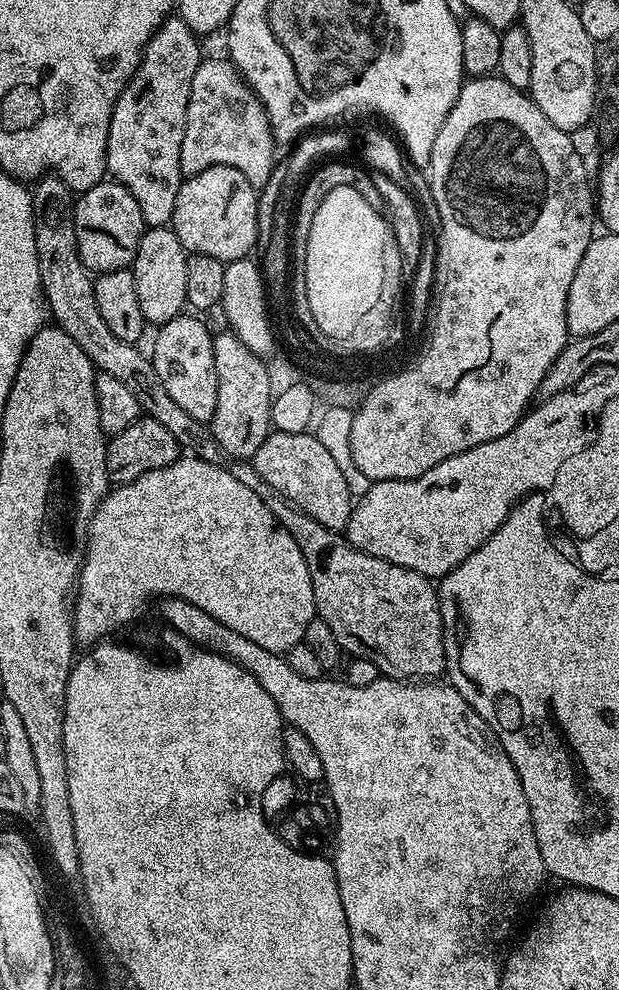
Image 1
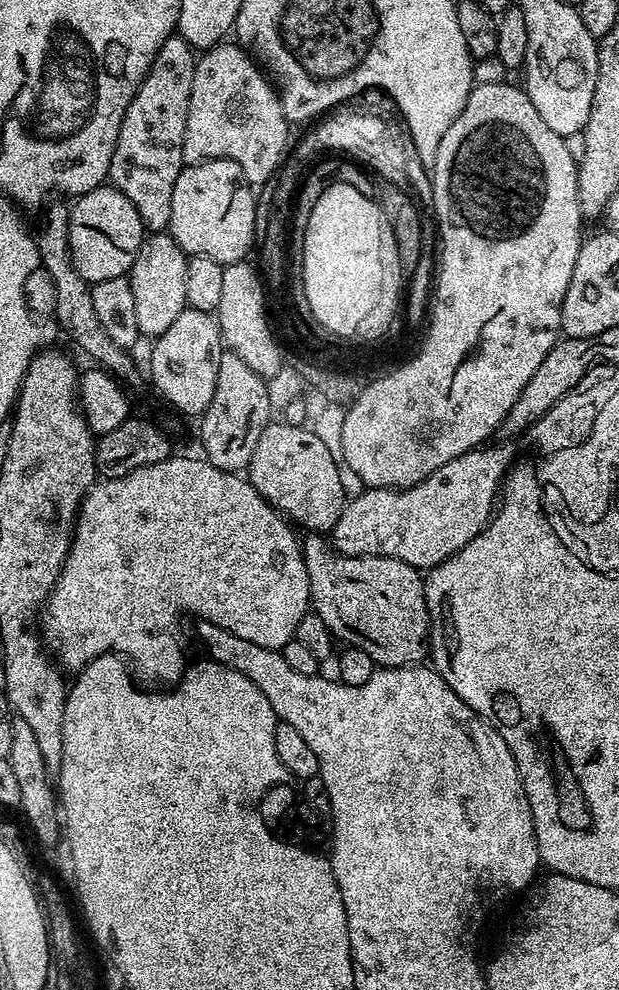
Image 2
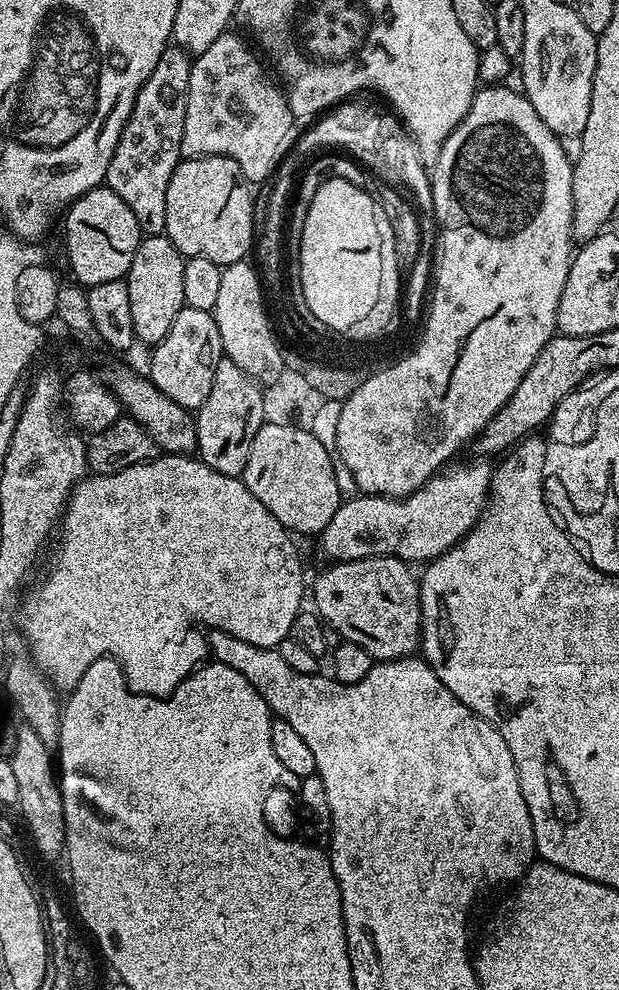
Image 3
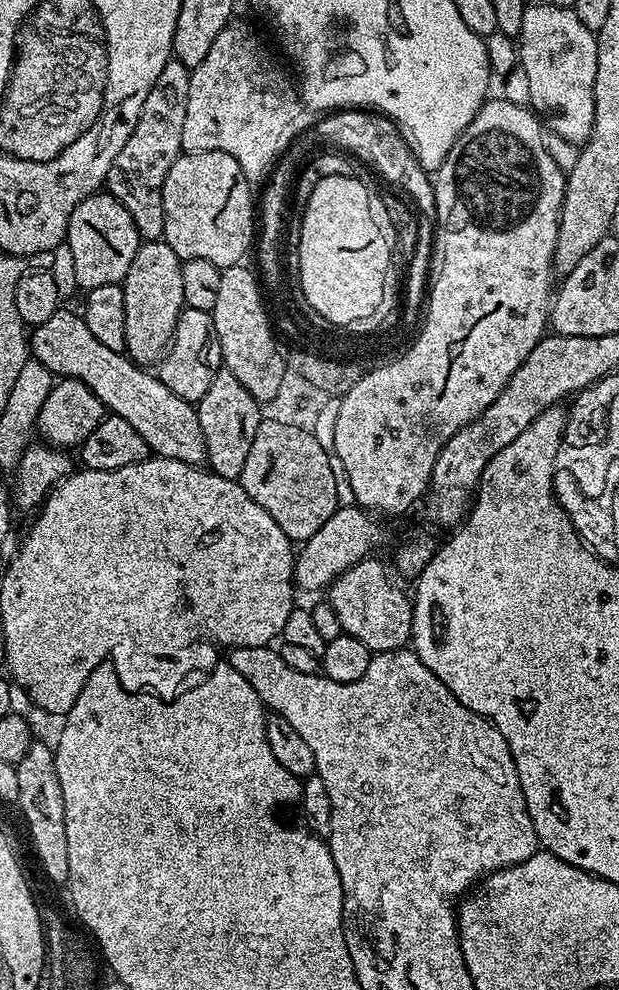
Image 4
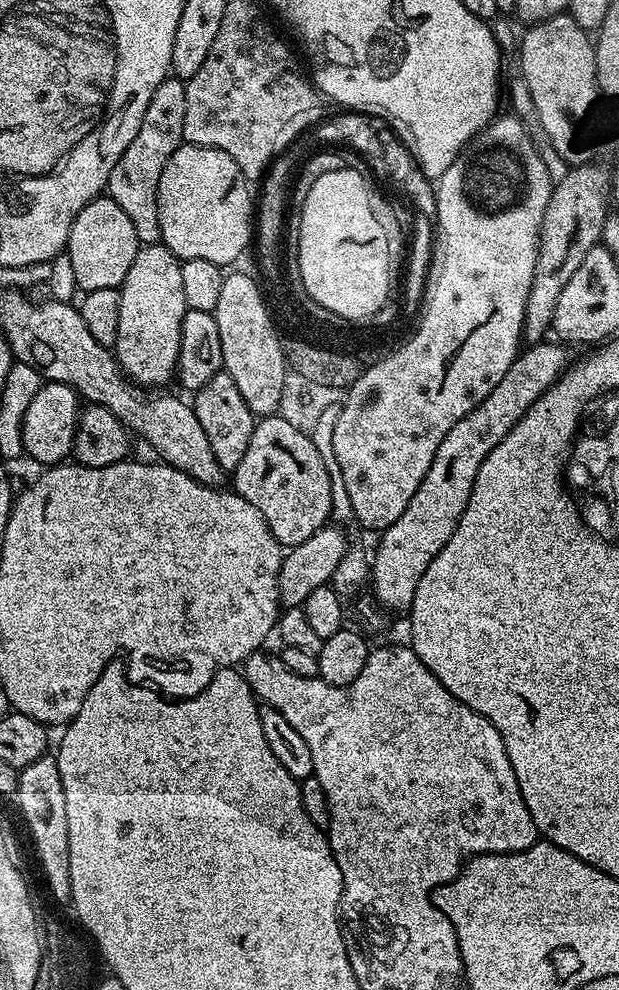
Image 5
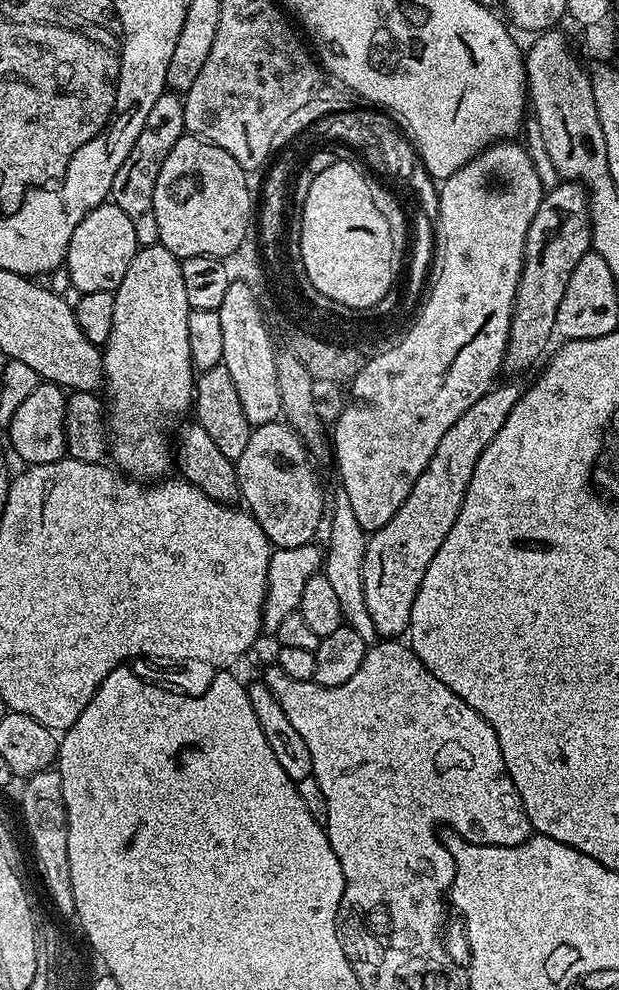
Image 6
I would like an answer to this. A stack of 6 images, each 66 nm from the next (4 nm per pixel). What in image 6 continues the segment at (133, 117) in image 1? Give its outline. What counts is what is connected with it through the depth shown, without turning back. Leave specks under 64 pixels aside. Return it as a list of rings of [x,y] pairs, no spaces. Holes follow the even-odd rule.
[[[166,90],[150,109],[146,126],[142,126],[142,134],[138,134],[130,154],[126,154],[126,162],[122,162],[122,166],[118,166],[118,174],[114,174],[110,200],[118,206],[118,210],[122,210],[122,214],[126,214],[126,218],[130,218],[137,245],[160,243],[158,218],[154,218],[154,186],[158,182],[162,162],[166,162],[170,150],[174,150],[174,142],[185,134],[183,99],[177,93]]]

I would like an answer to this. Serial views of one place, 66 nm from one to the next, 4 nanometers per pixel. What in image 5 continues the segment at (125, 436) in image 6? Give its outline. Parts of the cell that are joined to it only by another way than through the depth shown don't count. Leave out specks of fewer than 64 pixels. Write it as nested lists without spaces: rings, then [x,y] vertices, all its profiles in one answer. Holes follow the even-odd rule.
[[[164,243],[145,244],[120,285],[118,338],[114,355],[129,380],[141,385],[164,384],[177,375],[176,363],[182,342],[182,318],[187,314],[182,294],[182,261]]]

